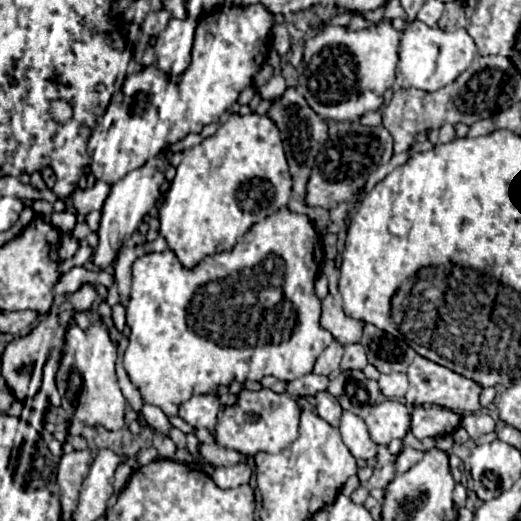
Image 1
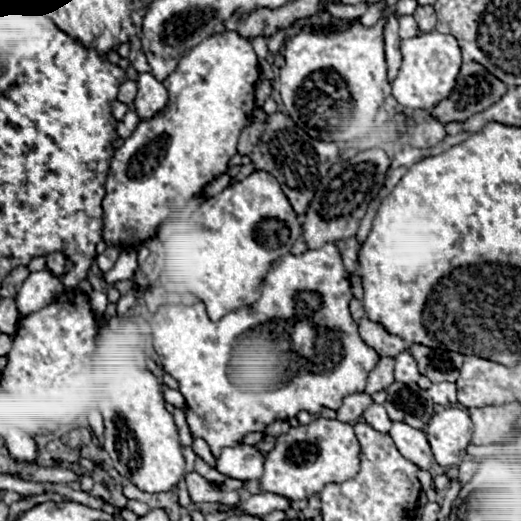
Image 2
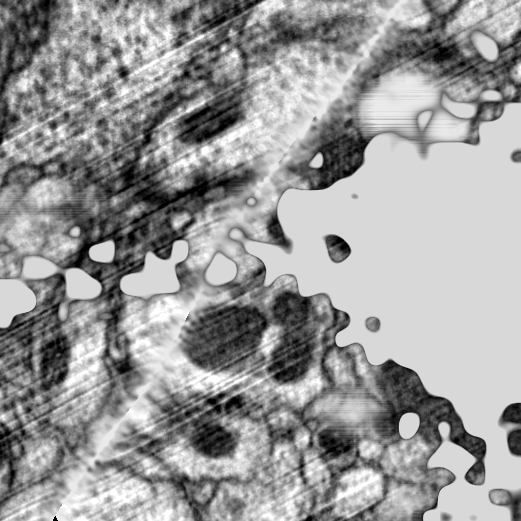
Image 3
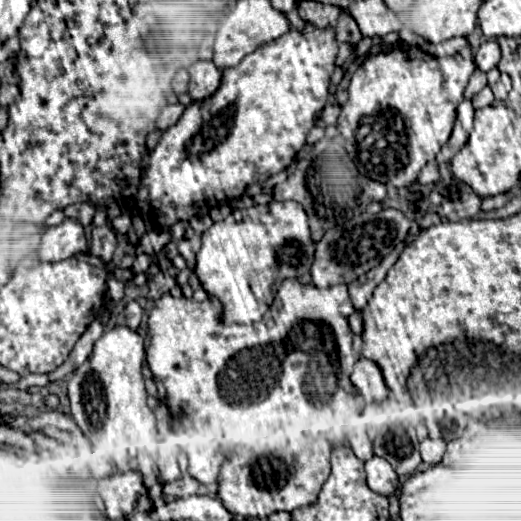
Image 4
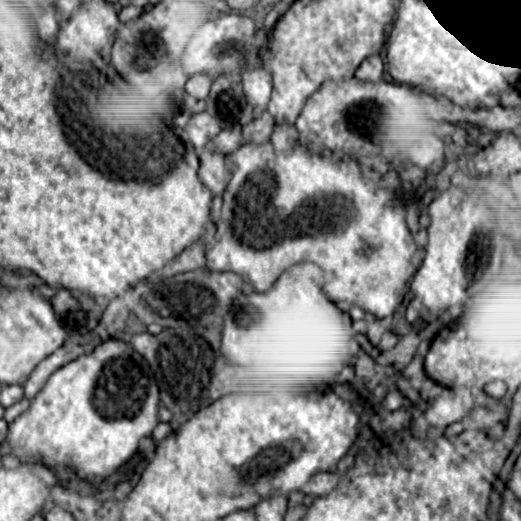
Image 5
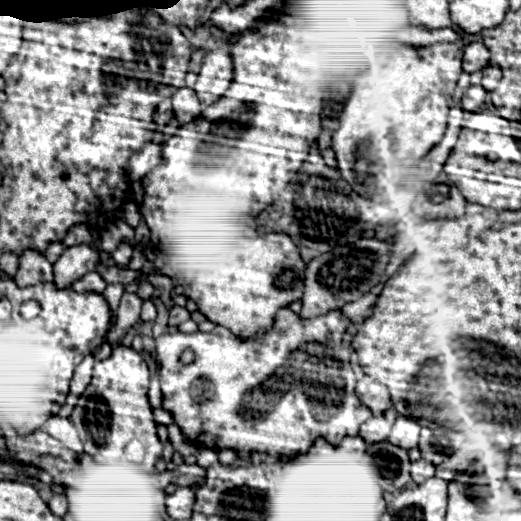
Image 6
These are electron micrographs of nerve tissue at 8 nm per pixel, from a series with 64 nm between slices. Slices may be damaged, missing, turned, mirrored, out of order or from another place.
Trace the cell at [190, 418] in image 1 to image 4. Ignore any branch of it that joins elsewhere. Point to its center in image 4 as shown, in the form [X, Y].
[203, 465]

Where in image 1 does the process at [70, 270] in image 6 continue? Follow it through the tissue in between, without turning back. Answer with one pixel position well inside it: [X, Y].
[3, 212]

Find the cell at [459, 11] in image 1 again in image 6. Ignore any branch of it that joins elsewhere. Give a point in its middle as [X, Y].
[491, 77]

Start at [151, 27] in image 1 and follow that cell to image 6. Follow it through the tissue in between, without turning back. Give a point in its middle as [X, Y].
[163, 112]

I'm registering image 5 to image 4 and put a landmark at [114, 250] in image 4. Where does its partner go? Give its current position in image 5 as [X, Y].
[411, 377]

